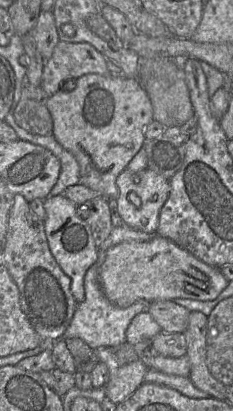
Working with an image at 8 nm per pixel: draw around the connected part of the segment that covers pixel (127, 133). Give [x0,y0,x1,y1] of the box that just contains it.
[46,74,153,201]

